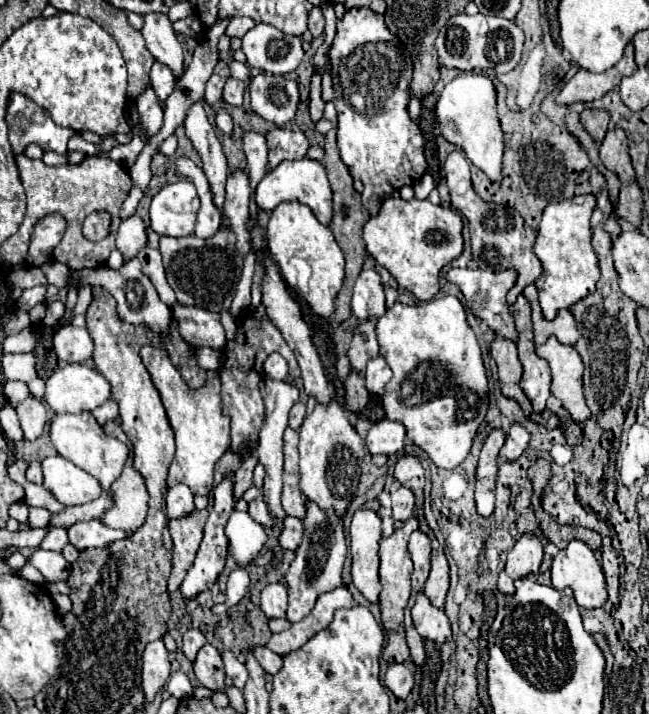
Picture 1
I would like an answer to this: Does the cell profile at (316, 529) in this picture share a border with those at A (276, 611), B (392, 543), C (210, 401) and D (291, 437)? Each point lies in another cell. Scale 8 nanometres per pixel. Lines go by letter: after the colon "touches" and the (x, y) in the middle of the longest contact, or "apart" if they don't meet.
A: touches (288, 600)
B: apart
C: apart
D: touches (305, 511)

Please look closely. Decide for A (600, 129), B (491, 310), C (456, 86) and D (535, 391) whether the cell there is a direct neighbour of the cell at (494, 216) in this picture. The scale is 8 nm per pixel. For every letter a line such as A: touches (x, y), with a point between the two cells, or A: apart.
A: apart
B: touches (499, 271)
C: touches (465, 154)
D: touches (516, 298)

